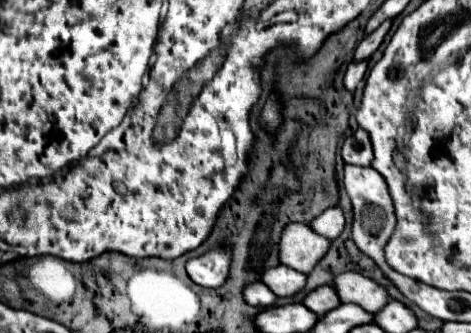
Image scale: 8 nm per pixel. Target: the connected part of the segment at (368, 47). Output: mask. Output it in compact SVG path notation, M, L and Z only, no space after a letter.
M385 20L375 32L371 32L369 36L365 36L363 38L363 42L357 46L357 50L355 50L355 60L363 60L363 58L369 58L379 46L381 46L381 42L383 42L383 38L385 38L385 34L389 32L389 28L391 28L391 22L393 20Z

